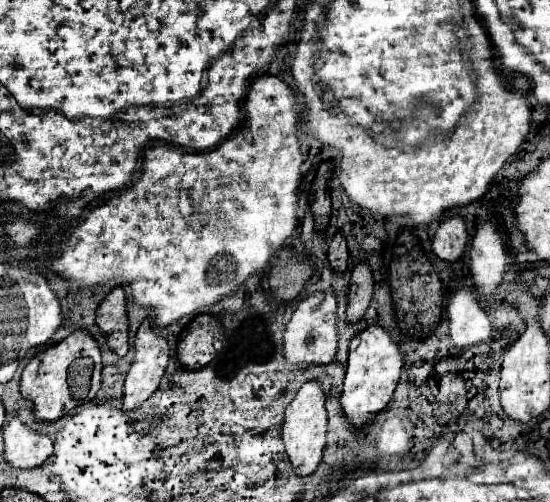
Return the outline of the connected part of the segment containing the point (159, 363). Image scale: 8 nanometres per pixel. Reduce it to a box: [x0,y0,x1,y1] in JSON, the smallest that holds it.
[123,318,169,410]

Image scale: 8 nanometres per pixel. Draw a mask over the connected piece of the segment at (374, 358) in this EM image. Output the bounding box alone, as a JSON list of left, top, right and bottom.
[341,324,405,426]

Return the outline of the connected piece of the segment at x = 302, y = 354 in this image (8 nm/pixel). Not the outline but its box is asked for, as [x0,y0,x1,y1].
[285,290,337,364]

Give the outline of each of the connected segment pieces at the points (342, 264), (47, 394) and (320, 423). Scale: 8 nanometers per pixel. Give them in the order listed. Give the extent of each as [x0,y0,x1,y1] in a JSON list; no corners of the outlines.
[[329,230,349,272],[21,328,103,420],[283,380,327,476]]

